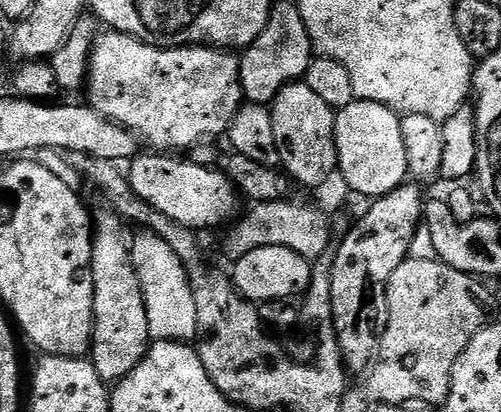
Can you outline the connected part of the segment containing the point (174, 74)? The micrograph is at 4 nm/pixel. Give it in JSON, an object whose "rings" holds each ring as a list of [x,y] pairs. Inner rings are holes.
{"rings":[[[105,29],[97,36],[93,43],[93,49],[89,53],[89,74],[87,76],[87,88],[89,87],[88,106],[94,107],[103,117],[123,125],[128,131],[133,132],[138,140],[150,143],[150,148],[161,153],[181,153],[186,149],[192,149],[206,141],[213,141],[216,135],[224,136],[229,130],[235,113],[241,108],[243,102],[242,89],[240,85],[240,58],[232,50],[214,47],[212,45],[194,45],[191,47],[156,47],[150,43],[144,43],[142,39],[134,35],[127,35],[124,31]]]}

